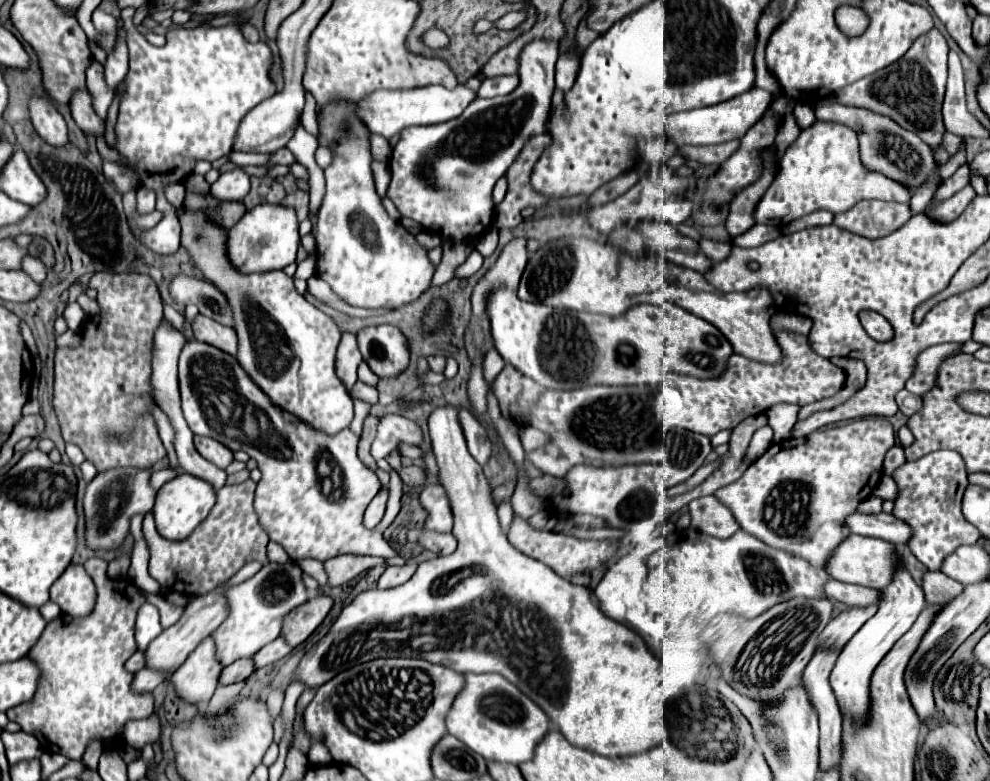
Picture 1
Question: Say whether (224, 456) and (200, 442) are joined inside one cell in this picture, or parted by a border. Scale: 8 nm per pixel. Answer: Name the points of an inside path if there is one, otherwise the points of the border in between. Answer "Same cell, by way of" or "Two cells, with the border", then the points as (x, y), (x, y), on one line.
Same cell, by way of (208, 452)

